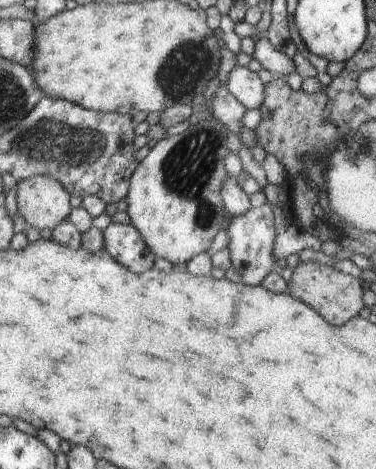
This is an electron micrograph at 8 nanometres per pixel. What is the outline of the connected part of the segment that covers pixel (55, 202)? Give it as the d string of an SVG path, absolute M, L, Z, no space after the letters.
M45 175L17 182L18 211L28 228L53 230L68 218L72 206L70 192L55 179Z

